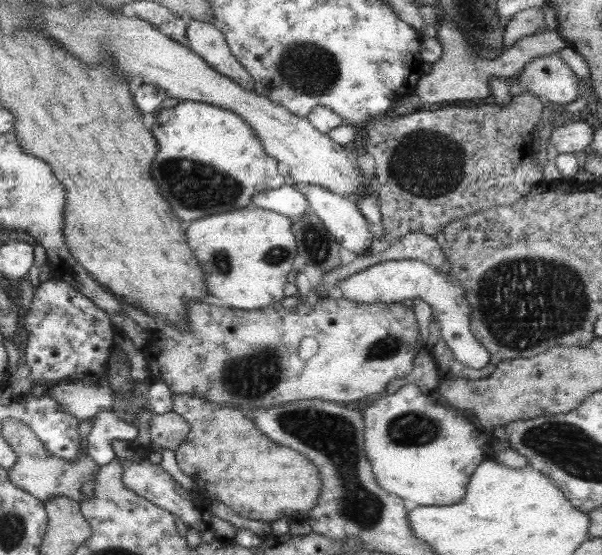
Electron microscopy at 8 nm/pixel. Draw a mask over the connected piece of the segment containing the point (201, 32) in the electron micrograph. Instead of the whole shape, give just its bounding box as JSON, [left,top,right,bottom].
[186,19,255,90]

